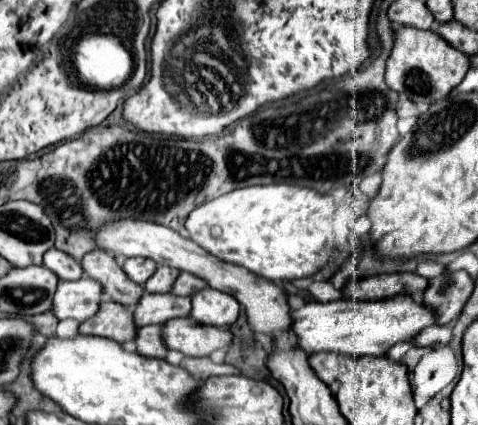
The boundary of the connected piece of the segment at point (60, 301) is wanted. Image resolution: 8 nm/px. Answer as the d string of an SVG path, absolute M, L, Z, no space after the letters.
M92 278L60 282L60 286L54 294L52 310L58 320L74 318L78 322L84 322L98 312L102 292L104 292L102 284Z

